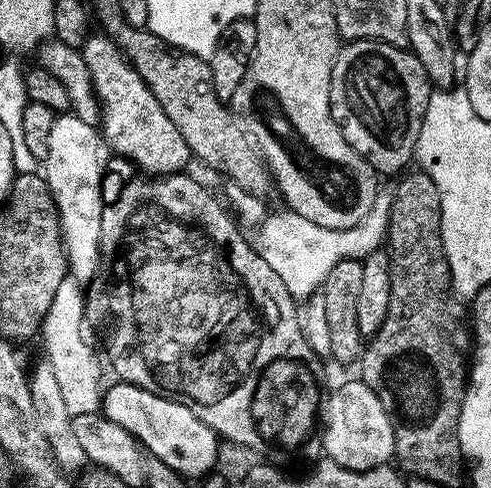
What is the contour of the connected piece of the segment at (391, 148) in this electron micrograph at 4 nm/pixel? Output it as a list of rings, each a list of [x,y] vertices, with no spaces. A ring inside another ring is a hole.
[[[352,40],[339,47],[338,57],[332,66],[332,118],[336,118],[348,146],[352,146],[356,154],[363,156],[375,172],[401,173],[407,167],[405,164],[415,159],[414,147],[418,141],[420,126],[424,122],[431,91],[430,79],[413,52],[385,44],[383,40]]]

